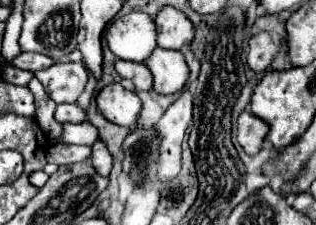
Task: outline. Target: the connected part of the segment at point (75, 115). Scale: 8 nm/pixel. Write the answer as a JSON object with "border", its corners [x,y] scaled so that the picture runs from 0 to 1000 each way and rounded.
{"border":[[[196,458],[196,467],[177,476],[171,520],[177,520],[184,547],[203,547],[203,538],[266,538],[272,529],[272,502],[247,467]]]}

